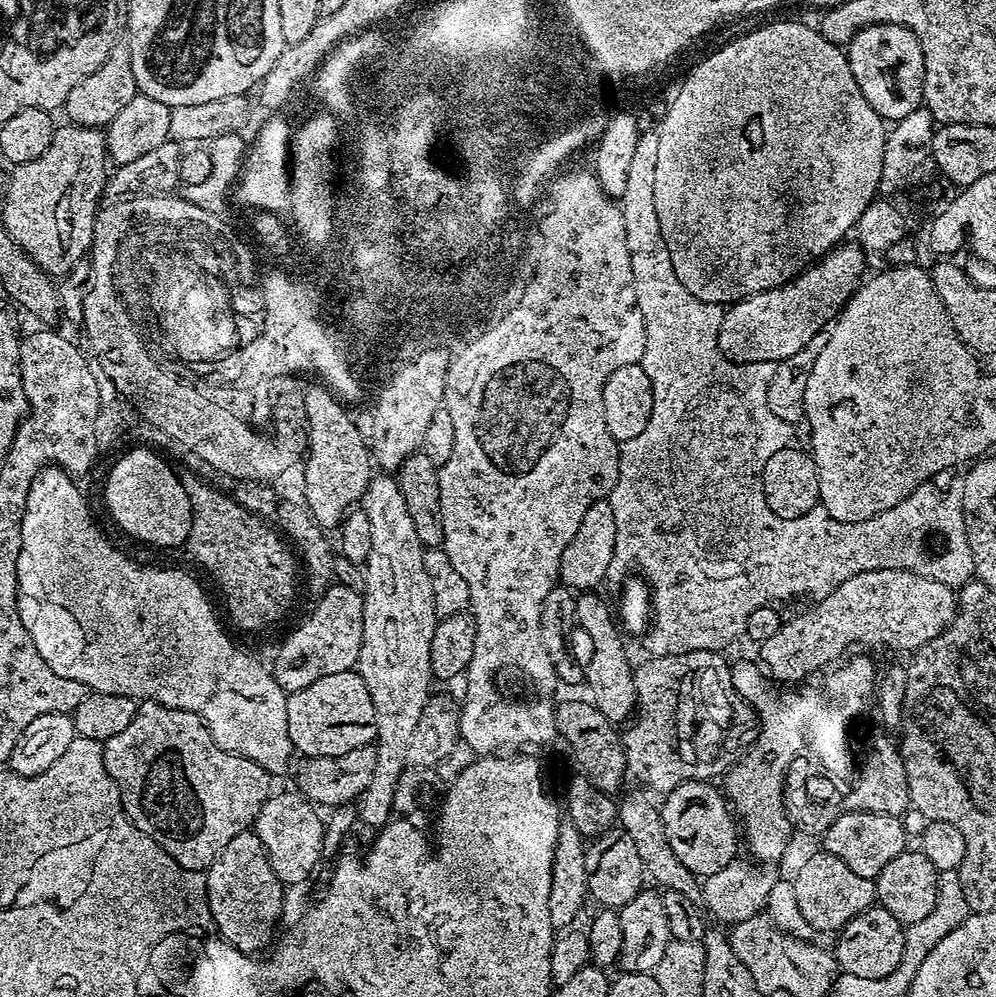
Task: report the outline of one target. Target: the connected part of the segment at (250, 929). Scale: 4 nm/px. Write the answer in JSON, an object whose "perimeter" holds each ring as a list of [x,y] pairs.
{"perimeter":[[[249,830],[238,834],[238,838],[230,838],[226,850],[216,855],[206,875],[208,909],[214,928],[220,931],[217,932],[219,939],[234,945],[239,952],[259,953],[259,948],[273,939],[272,931],[284,908],[286,888],[270,866],[270,858],[262,842],[258,842],[255,831]]]}

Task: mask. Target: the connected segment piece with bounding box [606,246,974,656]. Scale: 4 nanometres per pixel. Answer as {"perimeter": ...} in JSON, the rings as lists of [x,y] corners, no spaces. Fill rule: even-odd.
{"perimeter":[[[663,246],[651,248],[648,252],[632,253],[632,273],[634,274],[634,290],[636,305],[642,310],[642,318],[646,326],[646,350],[642,361],[646,374],[650,378],[650,386],[654,390],[654,410],[650,410],[650,422],[646,422],[646,430],[638,434],[638,438],[630,438],[620,444],[620,465],[618,466],[618,482],[614,482],[614,490],[606,497],[608,505],[614,510],[614,526],[616,527],[616,554],[622,561],[629,560],[641,568],[643,579],[648,581],[652,590],[652,610],[654,619],[643,637],[644,644],[652,656],[677,656],[687,652],[715,653],[715,648],[731,642],[735,636],[745,635],[744,627],[754,614],[754,610],[771,605],[772,600],[788,600],[791,596],[804,596],[807,592],[827,594],[837,588],[846,578],[854,578],[854,574],[862,574],[866,570],[882,570],[883,568],[905,568],[911,572],[923,572],[931,580],[943,584],[963,586],[973,579],[974,557],[970,555],[970,545],[966,543],[966,526],[964,516],[955,495],[947,496],[940,488],[928,488],[927,483],[920,484],[898,506],[886,510],[881,516],[870,518],[866,522],[838,522],[829,512],[813,510],[798,518],[778,518],[770,506],[766,506],[766,498],[762,490],[760,475],[770,458],[778,450],[789,447],[794,440],[793,425],[782,422],[774,414],[770,414],[770,406],[766,402],[766,390],[770,378],[774,378],[777,362],[750,362],[739,364],[728,360],[720,352],[718,346],[718,330],[724,317],[724,308],[719,304],[702,302],[702,298],[694,298],[682,282],[678,282],[678,274],[674,274],[674,266],[670,262],[670,254]],[[929,532],[932,536],[944,539],[944,549],[937,556],[924,556],[920,549],[920,535]]]}

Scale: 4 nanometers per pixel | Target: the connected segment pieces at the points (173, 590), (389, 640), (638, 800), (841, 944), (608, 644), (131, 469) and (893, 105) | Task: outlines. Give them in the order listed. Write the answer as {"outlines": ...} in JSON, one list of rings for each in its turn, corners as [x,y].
{"outlines":[[[[58,466],[41,470],[32,479],[30,494],[26,498],[26,510],[22,518],[22,546],[18,554],[18,574],[16,575],[16,605],[18,614],[22,618],[22,626],[26,626],[38,654],[42,654],[42,662],[46,662],[46,666],[50,666],[54,674],[67,680],[82,682],[85,689],[91,691],[118,694],[137,702],[153,700],[154,703],[167,708],[198,714],[198,718],[202,718],[202,722],[210,730],[210,738],[214,738],[214,742],[222,750],[230,754],[238,754],[242,758],[250,758],[250,762],[256,762],[269,774],[286,771],[288,763],[290,763],[290,768],[293,763],[292,756],[294,757],[294,749],[286,726],[286,702],[289,693],[284,692],[282,686],[278,686],[278,682],[265,665],[263,668],[254,657],[247,656],[242,649],[232,645],[232,640],[224,633],[224,628],[220,625],[220,620],[216,617],[216,612],[212,609],[203,586],[190,573],[179,572],[176,568],[143,568],[142,565],[135,564],[130,557],[123,556],[100,533],[100,528],[96,525],[91,510],[88,509],[87,498],[83,496],[80,489],[76,488],[73,480],[75,479],[65,469]]],[[[373,475],[366,486],[362,510],[366,518],[370,518],[370,554],[362,565],[364,573],[362,650],[358,654],[355,671],[360,673],[362,682],[366,682],[366,690],[370,690],[370,702],[374,702],[376,765],[374,778],[370,778],[370,786],[366,786],[364,793],[355,801],[354,807],[359,823],[372,828],[371,830],[376,830],[387,824],[393,815],[394,790],[398,784],[398,778],[408,764],[406,746],[410,746],[410,734],[414,734],[414,726],[418,726],[418,717],[422,714],[429,695],[433,691],[430,638],[434,638],[438,617],[434,610],[434,590],[430,590],[430,577],[426,575],[424,565],[425,547],[414,530],[414,521],[410,519],[410,513],[406,511],[406,501],[402,499],[402,490],[398,486],[395,475]]],[[[638,788],[627,789],[617,803],[617,821],[621,831],[628,833],[637,847],[638,854],[641,855],[645,873],[658,882],[665,891],[676,891],[685,894],[686,898],[699,901],[702,896],[702,886],[698,878],[693,875],[686,866],[679,862],[674,855],[674,850],[670,849],[670,844],[666,840],[665,828],[659,807],[650,800],[652,799],[645,791]]],[[[879,906],[867,908],[865,912],[846,922],[846,926],[840,929],[835,937],[837,940],[834,955],[837,969],[843,975],[863,980],[886,978],[902,962],[905,931],[905,925],[900,924],[898,918],[890,914],[890,910]]],[[[595,591],[579,593],[574,600],[574,620],[580,623],[582,631],[588,635],[588,644],[592,653],[586,659],[584,679],[586,688],[592,691],[591,703],[596,705],[606,718],[617,726],[623,725],[635,713],[636,687],[634,686],[634,664],[628,661],[628,652],[624,649],[625,637],[618,627],[617,617],[608,609],[608,604]]],[[[144,448],[126,453],[109,470],[108,481],[104,484],[104,504],[113,522],[126,535],[144,544],[153,544],[156,548],[179,549],[190,534],[190,501],[176,477],[175,467]]],[[[867,24],[862,30],[852,35],[846,45],[850,74],[854,74],[854,82],[858,82],[858,90],[862,90],[862,98],[874,106],[874,110],[885,122],[895,122],[921,107],[924,98],[924,59],[922,46],[915,34],[901,24]]]]}

